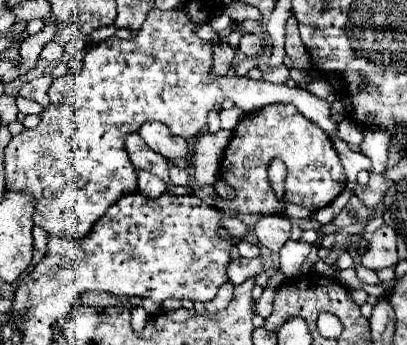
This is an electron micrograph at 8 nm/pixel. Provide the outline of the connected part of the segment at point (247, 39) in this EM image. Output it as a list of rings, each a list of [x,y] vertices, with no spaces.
[[[245,35],[245,37],[241,39],[239,49],[241,49],[241,53],[245,53],[247,57],[257,57],[257,55],[263,51],[261,37],[257,37],[257,35]]]

